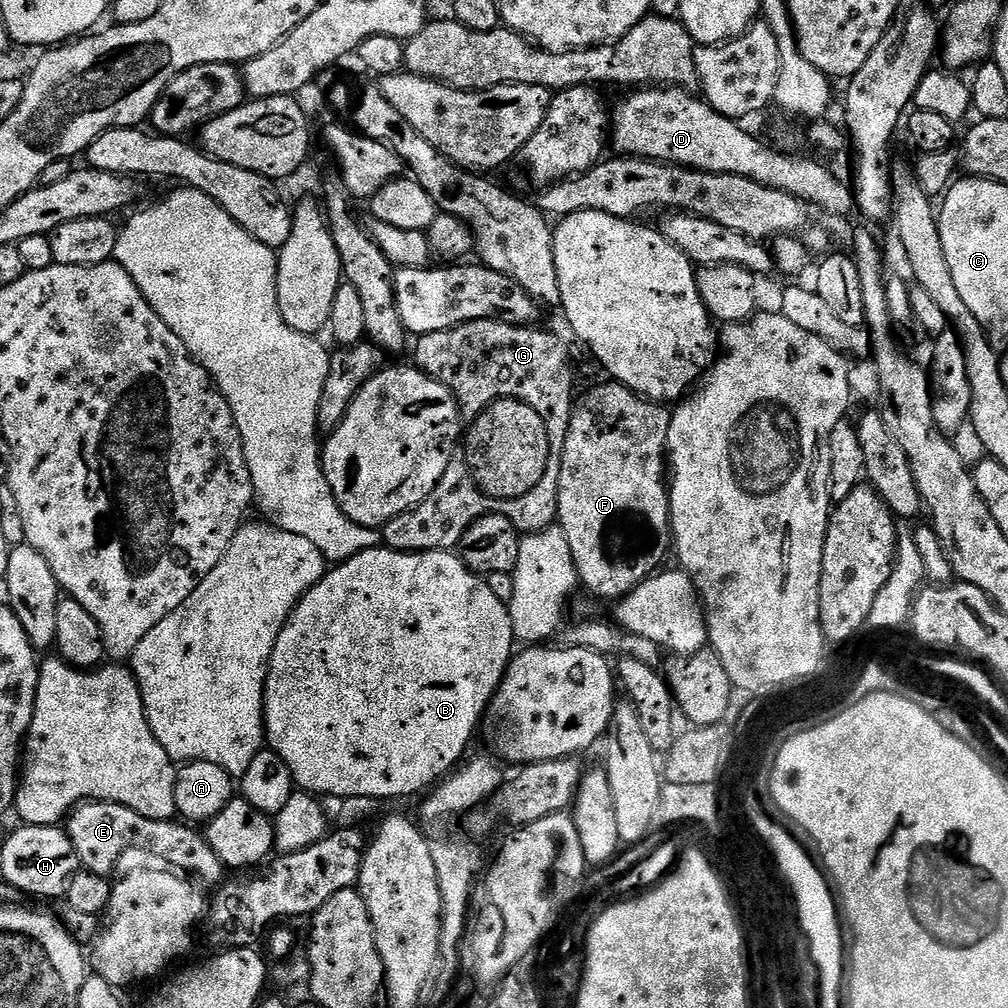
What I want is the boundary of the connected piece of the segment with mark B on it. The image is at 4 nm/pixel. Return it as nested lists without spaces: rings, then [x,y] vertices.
[[[381,546],[374,550],[366,550],[362,554],[354,554],[354,558],[337,563],[325,571],[324,576],[312,589],[307,592],[300,601],[296,603],[296,609],[288,615],[288,621],[284,623],[284,629],[278,634],[272,660],[268,663],[268,677],[264,683],[264,731],[266,733],[266,744],[271,751],[276,752],[286,766],[290,766],[293,785],[297,789],[311,792],[317,797],[338,796],[345,798],[347,796],[371,796],[376,797],[381,802],[387,802],[391,796],[412,796],[415,792],[423,793],[431,789],[438,781],[441,781],[456,765],[461,763],[460,759],[464,751],[468,748],[468,743],[472,740],[472,735],[477,735],[478,725],[481,723],[484,715],[484,709],[492,701],[492,696],[496,688],[502,682],[504,672],[508,669],[508,662],[514,655],[514,637],[512,635],[512,617],[508,615],[508,605],[498,602],[490,590],[487,579],[481,578],[477,573],[468,569],[459,555],[447,552],[395,552],[394,549],[387,546]]]

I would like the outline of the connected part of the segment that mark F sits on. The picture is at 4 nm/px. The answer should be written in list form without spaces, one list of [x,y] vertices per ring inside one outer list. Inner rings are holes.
[[[615,382],[596,384],[584,397],[577,399],[572,405],[572,417],[568,423],[568,433],[562,454],[562,466],[558,474],[558,494],[556,495],[556,518],[558,527],[566,534],[570,554],[576,567],[577,581],[592,596],[601,596],[604,600],[619,601],[621,596],[633,592],[642,581],[648,579],[661,567],[664,555],[670,552],[670,492],[666,487],[666,445],[668,443],[668,427],[672,421],[671,415],[663,412],[659,403],[646,400],[632,392],[626,386]]]

